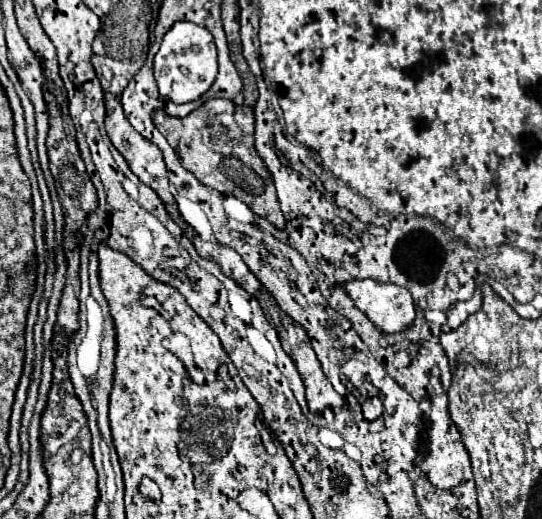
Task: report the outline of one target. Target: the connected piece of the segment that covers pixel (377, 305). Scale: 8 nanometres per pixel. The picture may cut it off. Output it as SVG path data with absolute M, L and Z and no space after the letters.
M352 279L344 285L354 305L384 333L404 331L414 321L414 303L408 289L374 279Z

